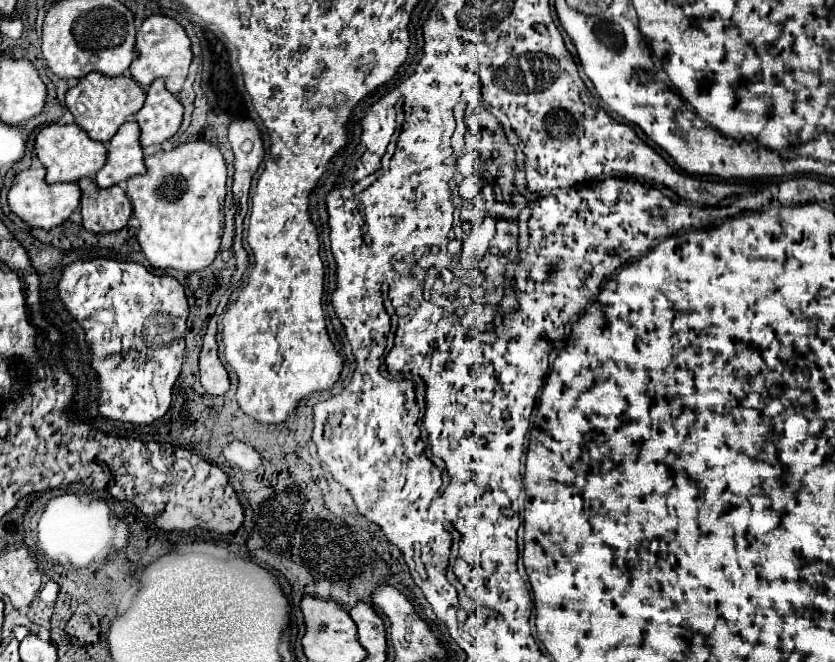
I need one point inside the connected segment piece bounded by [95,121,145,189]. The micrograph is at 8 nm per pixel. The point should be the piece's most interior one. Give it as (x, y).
(125, 158)

